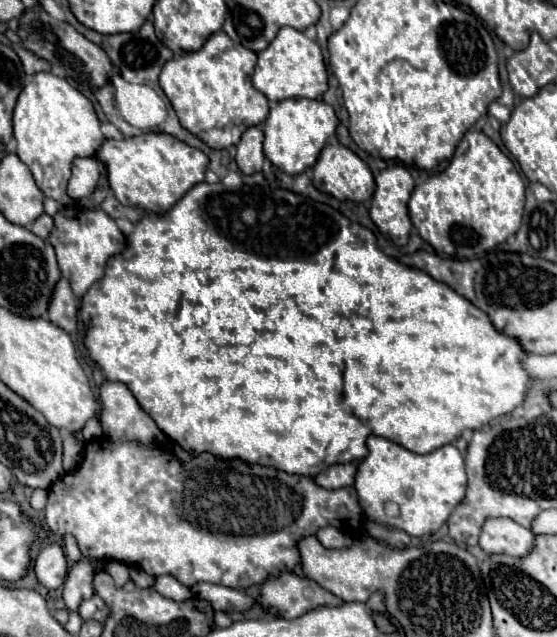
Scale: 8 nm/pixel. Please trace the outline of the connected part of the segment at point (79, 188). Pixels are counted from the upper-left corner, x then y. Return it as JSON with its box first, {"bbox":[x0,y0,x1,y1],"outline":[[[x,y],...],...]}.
{"bbox":[67,158,101,200],"outline":[[[77,158],[73,162],[73,176],[67,186],[69,196],[75,200],[91,196],[97,186],[99,176],[101,172],[99,172],[99,164],[95,158]]]}

